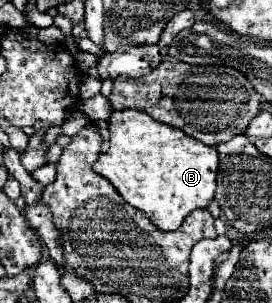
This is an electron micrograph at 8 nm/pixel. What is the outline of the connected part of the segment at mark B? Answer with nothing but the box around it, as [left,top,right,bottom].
[92,109,218,231]

